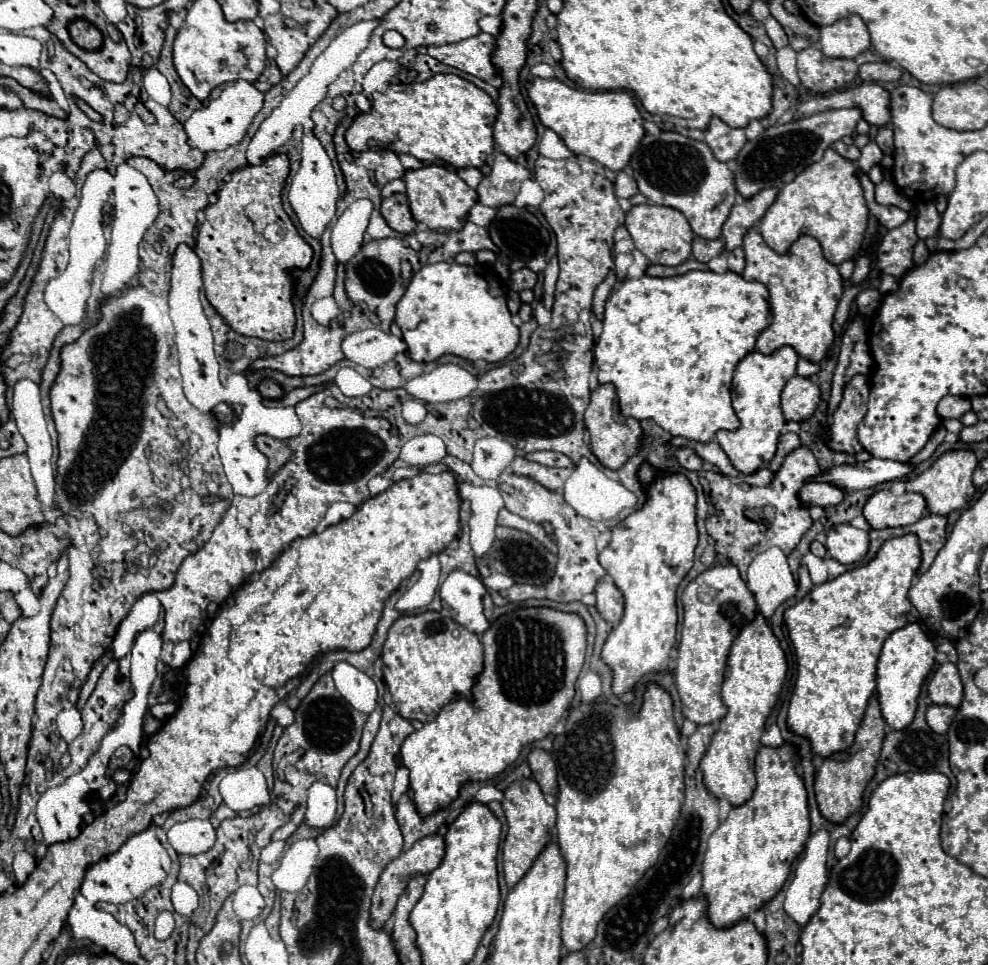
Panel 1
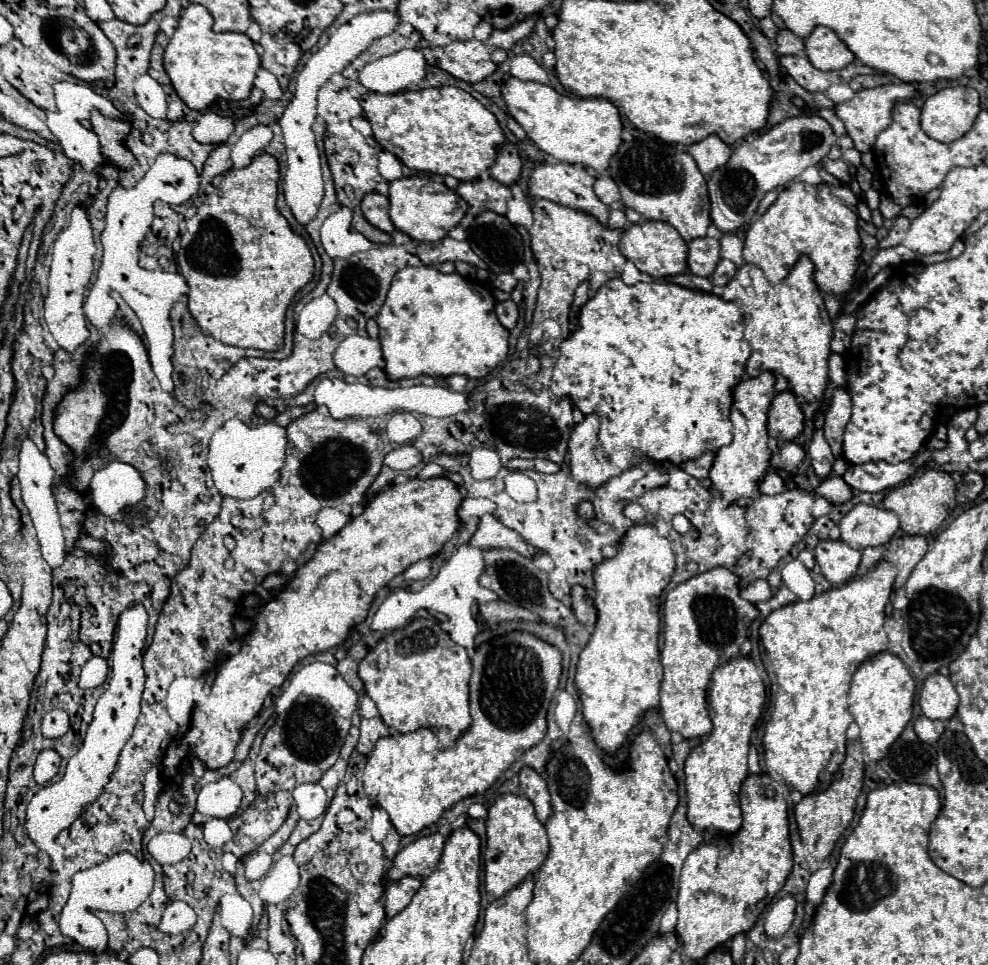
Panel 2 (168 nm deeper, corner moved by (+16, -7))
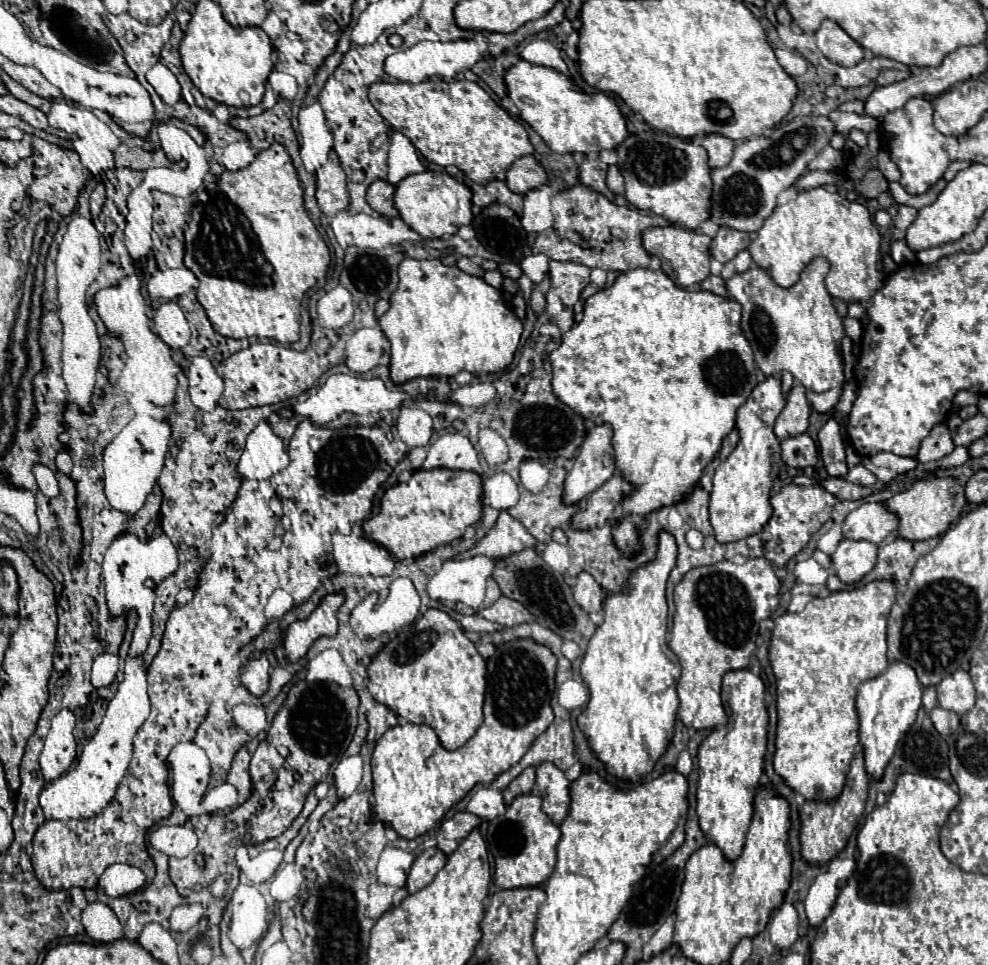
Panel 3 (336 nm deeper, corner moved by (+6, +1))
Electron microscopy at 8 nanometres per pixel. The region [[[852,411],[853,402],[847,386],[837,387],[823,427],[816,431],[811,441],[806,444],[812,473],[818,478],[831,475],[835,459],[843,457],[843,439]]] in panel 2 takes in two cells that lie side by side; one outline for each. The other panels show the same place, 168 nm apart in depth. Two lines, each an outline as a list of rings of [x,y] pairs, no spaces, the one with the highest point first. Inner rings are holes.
[[[847,386],[837,387],[820,430],[836,458],[843,457],[843,439],[852,411],[853,402]]]
[[[816,431],[813,438],[806,444],[807,458],[812,465],[812,473],[818,478],[831,475],[833,473],[833,464],[836,457],[833,455],[831,446],[829,446],[823,433]]]

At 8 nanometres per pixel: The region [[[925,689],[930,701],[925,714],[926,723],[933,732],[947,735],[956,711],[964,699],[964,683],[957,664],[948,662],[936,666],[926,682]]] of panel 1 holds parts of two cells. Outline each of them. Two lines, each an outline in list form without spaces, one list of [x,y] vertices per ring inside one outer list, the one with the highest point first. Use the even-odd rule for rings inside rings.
[[[948,662],[936,666],[926,682],[925,689],[930,703],[958,709],[964,699],[964,683],[957,664]]]
[[[930,703],[926,712],[926,723],[933,732],[940,735],[947,735],[947,731],[953,722],[957,708],[947,705]]]

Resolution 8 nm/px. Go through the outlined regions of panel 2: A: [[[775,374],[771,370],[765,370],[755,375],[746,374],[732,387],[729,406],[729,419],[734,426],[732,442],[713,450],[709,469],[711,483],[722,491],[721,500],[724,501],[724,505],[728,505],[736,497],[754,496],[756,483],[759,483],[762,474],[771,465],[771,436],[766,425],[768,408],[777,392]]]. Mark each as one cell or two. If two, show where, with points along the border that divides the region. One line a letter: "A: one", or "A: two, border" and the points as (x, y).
A: one

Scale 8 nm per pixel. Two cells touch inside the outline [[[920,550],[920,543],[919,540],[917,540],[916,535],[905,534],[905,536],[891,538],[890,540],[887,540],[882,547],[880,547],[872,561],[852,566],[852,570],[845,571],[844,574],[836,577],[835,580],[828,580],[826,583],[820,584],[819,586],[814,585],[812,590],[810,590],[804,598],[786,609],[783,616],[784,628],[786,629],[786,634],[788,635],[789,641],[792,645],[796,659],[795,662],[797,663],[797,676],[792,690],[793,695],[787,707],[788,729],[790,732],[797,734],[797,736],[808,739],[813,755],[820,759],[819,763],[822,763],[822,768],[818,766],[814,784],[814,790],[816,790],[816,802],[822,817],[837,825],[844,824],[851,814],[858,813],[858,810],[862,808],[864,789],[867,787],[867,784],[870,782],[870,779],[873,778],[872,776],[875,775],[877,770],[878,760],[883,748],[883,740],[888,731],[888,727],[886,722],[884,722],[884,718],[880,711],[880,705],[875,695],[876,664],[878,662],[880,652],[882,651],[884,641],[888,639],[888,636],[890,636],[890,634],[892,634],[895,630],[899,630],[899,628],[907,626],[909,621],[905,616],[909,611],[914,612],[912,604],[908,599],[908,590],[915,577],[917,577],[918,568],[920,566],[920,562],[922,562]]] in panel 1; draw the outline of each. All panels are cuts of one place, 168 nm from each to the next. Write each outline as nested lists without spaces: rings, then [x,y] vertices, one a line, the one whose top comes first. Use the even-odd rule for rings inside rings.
[[[905,534],[905,536],[899,536],[896,538],[891,538],[887,540],[882,547],[878,550],[876,556],[872,561],[868,563],[857,564],[852,566],[853,569],[845,571],[844,574],[836,577],[835,580],[828,580],[824,584],[812,587],[812,590],[796,602],[793,606],[790,606],[785,610],[783,616],[784,628],[786,629],[786,634],[788,635],[789,641],[792,645],[795,662],[797,663],[797,676],[792,690],[792,698],[788,703],[787,707],[787,725],[790,732],[797,734],[797,736],[809,740],[810,748],[813,755],[816,758],[823,760],[836,754],[837,752],[845,752],[854,744],[854,739],[856,732],[864,719],[868,703],[872,699],[872,695],[875,695],[876,690],[876,664],[882,651],[884,641],[888,639],[888,636],[892,634],[895,630],[899,628],[904,628],[909,624],[906,619],[906,614],[911,611],[914,612],[912,604],[908,599],[908,590],[911,587],[915,577],[918,575],[918,568],[920,566],[921,551],[920,543],[917,540],[916,535]]]
[[[872,695],[864,719],[862,719],[856,732],[852,747],[846,749],[845,752],[832,754],[829,758],[819,762],[822,763],[822,768],[818,766],[816,770],[814,790],[816,790],[816,802],[823,818],[841,825],[851,814],[858,813],[858,810],[862,808],[864,789],[876,773],[887,731],[888,727],[882,717],[878,699],[876,695]]]

